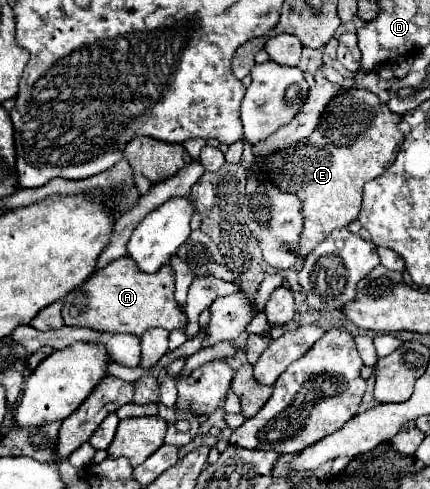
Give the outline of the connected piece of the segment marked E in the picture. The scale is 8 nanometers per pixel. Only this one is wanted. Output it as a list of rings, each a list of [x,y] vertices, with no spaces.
[[[344,90],[338,92],[328,106],[324,108],[324,114],[320,116],[320,124],[316,130],[304,138],[302,142],[296,142],[288,146],[286,150],[272,152],[268,156],[256,156],[258,170],[264,170],[264,178],[270,180],[276,188],[296,194],[302,202],[302,216],[304,216],[304,230],[300,236],[300,256],[308,256],[332,230],[348,226],[358,218],[360,204],[362,204],[362,188],[368,180],[374,180],[384,172],[396,158],[396,150],[400,150],[400,142],[404,142],[404,134],[396,130],[400,122],[400,116],[390,112],[386,104],[378,100],[368,90]]]

